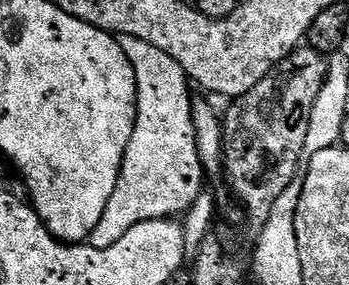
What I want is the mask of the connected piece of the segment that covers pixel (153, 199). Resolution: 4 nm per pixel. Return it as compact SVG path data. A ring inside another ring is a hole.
M121 36L118 38L124 56L134 69L136 88L138 89L138 115L132 132L132 140L128 140L128 148L124 152L124 160L120 168L120 176L116 188L112 192L112 200L108 200L108 208L104 208L104 216L100 216L100 224L91 232L88 242L96 248L112 248L128 228L136 228L138 222L173 219L185 215L198 196L203 193L202 178L204 171L198 159L196 148L196 128L192 124L191 83L186 77L184 68L168 56L168 52L160 52L152 44L144 40L136 40L136 36Z

